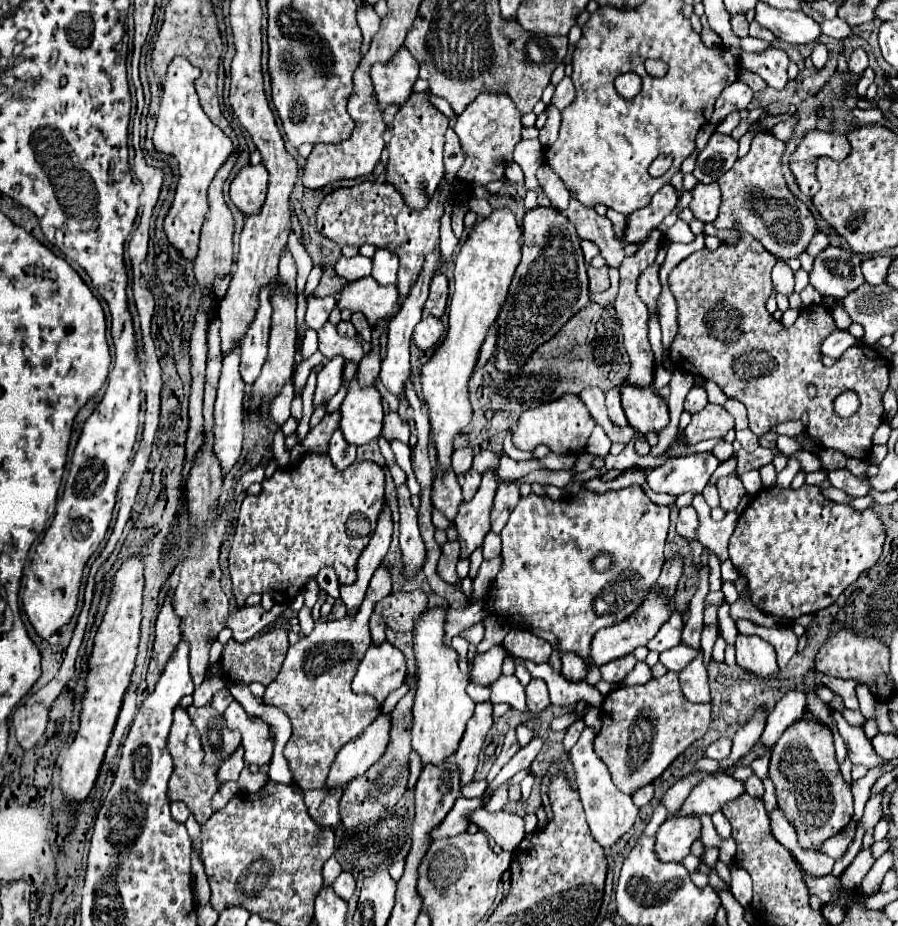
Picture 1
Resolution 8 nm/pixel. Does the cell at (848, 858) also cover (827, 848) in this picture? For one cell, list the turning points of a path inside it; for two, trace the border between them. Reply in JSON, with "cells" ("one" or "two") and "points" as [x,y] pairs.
{"cells":"two","points":[[835,860],[837,861],[838,859],[841,859],[845,855],[850,845],[853,843],[856,835],[856,828],[858,825]]}

